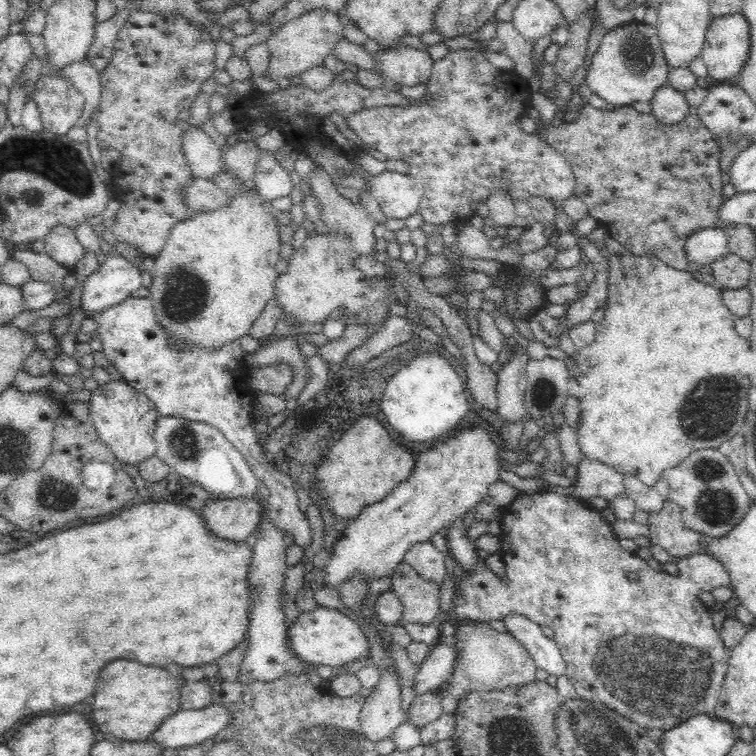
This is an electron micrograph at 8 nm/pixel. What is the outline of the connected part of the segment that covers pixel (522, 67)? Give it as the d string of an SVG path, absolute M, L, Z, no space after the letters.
M496 22L497 39L504 43L505 53L514 61L513 70L519 77L529 79L533 70L534 42L522 37L512 22Z

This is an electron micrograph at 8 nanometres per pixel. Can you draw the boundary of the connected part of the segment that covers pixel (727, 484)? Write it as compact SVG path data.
M702 448L692 451L682 462L667 468L662 477L669 485L668 497L681 508L685 525L708 536L722 536L748 512L750 501L734 466L718 449Z

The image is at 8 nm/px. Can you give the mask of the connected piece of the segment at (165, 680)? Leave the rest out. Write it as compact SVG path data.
M134 660L108 662L100 672L100 680L94 694L92 718L100 730L113 739L124 741L144 741L150 737L163 720L180 708L180 687L178 680L164 668L144 666Z

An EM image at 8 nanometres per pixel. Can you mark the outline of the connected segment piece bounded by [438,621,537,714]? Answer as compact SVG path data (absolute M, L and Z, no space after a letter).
M467 621L456 627L456 639L452 641L456 647L456 662L452 676L438 693L444 714L452 714L461 698L471 690L488 691L504 687L519 687L536 680L537 666L530 653L516 638L508 632L500 632L489 624Z

